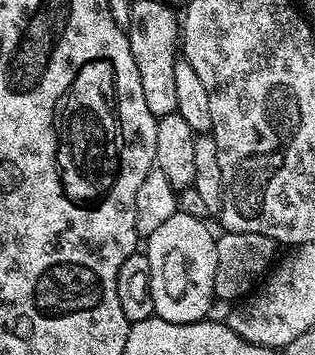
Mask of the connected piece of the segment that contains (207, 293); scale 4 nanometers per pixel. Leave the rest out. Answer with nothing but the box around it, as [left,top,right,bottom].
[147,210,215,324]

